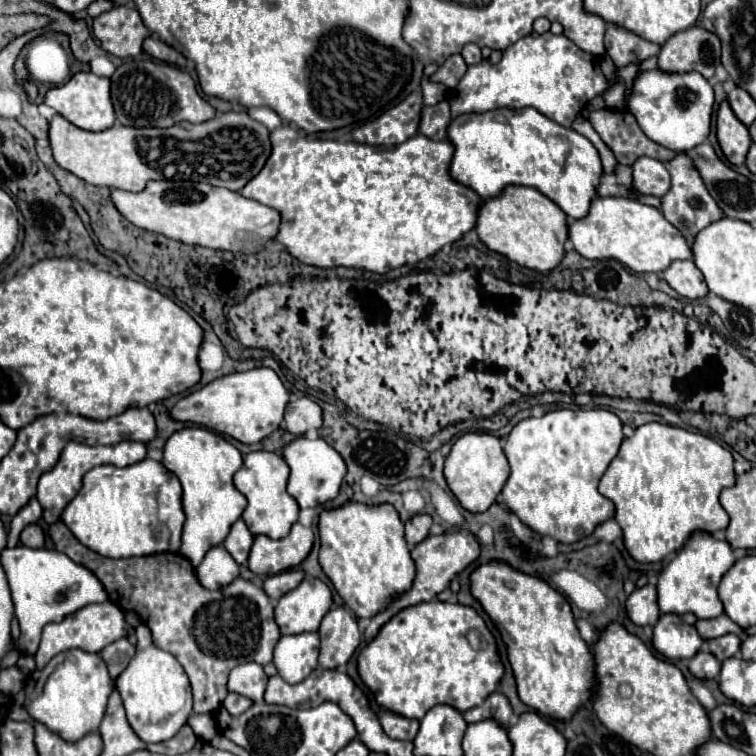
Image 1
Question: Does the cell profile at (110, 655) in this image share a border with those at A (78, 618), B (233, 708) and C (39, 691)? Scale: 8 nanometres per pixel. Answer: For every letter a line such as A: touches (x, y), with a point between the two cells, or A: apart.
A: touches (111, 642)
B: apart
C: touches (106, 668)

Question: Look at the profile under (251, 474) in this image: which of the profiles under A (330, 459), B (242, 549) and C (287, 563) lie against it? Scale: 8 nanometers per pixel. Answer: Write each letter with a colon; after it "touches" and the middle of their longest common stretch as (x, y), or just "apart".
A: touches (288, 480)
B: touches (247, 526)
C: touches (276, 538)

